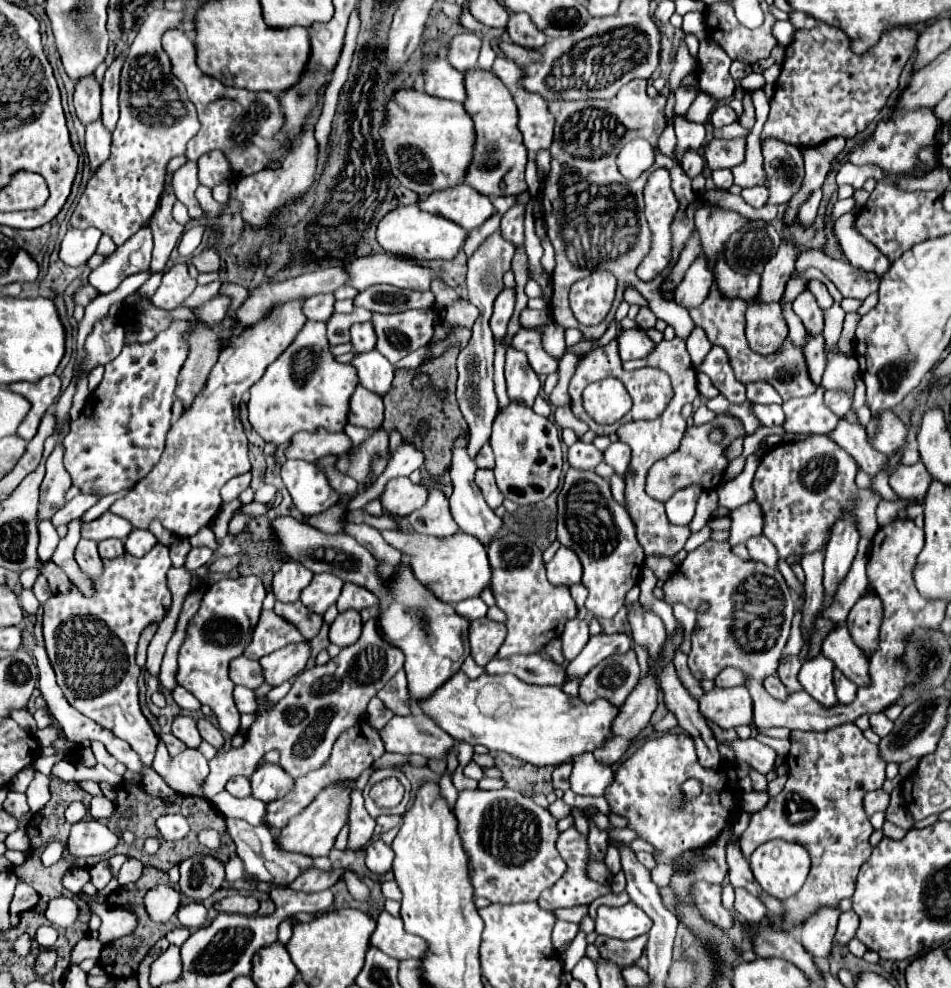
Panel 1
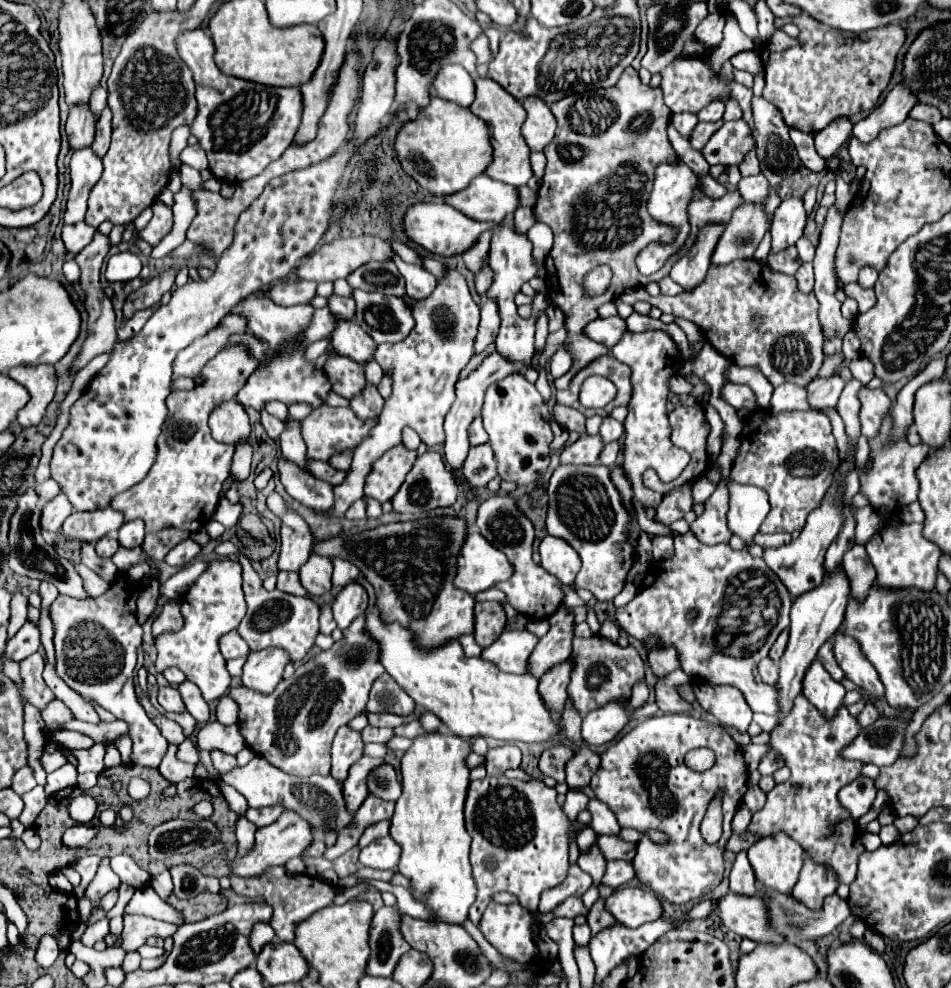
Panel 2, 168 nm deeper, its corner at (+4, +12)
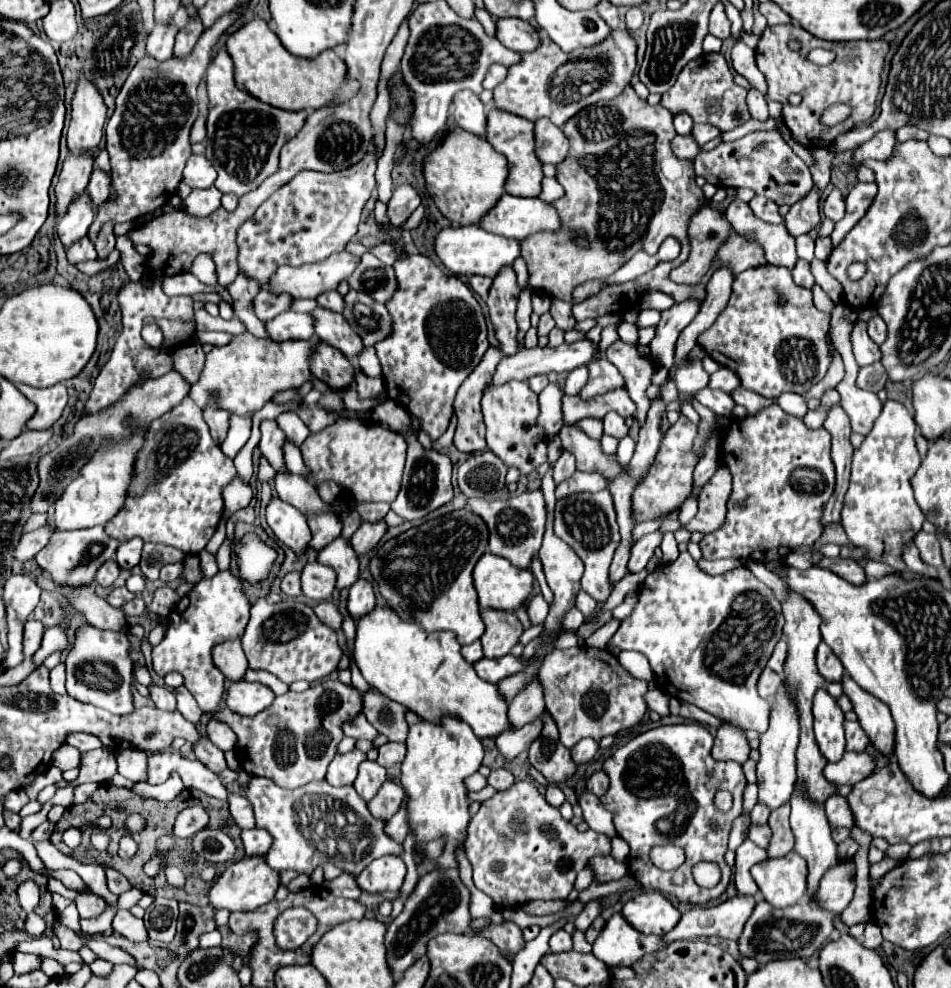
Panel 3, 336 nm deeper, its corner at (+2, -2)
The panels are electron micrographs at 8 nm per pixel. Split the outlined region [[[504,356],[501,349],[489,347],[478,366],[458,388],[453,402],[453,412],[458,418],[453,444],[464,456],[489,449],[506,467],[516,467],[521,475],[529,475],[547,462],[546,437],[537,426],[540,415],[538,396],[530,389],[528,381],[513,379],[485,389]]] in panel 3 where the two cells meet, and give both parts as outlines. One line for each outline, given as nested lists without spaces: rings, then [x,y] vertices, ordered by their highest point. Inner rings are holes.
[[[489,347],[486,350],[482,360],[475,366],[470,376],[464,380],[460,388],[457,390],[456,397],[453,402],[453,412],[458,418],[456,424],[456,431],[454,434],[453,444],[464,456],[471,455],[471,453],[480,453],[487,450],[487,442],[485,440],[485,424],[483,414],[481,411],[481,398],[485,391],[485,386],[491,382],[498,363],[505,355],[501,349]]]
[[[512,379],[495,384],[485,389],[481,398],[487,449],[497,454],[506,467],[518,468],[521,475],[529,475],[547,462],[548,451],[543,430],[537,426],[537,418],[540,415],[538,396],[528,383]]]

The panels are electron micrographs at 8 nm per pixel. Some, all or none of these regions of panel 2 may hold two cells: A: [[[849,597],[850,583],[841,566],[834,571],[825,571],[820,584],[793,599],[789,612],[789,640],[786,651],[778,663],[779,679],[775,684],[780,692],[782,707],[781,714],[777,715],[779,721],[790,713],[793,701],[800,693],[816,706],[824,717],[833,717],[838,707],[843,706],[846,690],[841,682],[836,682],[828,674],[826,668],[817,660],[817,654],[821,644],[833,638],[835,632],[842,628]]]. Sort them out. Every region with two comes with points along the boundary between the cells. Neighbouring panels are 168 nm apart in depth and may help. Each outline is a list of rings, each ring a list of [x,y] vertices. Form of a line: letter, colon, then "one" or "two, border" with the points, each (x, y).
A: two, border (816, 660), (803, 673), (801, 693)

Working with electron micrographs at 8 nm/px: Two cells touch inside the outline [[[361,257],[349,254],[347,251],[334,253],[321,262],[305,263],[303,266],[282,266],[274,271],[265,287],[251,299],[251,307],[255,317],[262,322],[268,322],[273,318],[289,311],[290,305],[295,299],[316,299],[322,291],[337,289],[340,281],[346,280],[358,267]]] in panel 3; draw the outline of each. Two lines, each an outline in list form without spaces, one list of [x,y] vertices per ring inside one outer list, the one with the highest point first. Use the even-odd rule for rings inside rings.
[[[342,251],[322,259],[321,262],[305,263],[298,267],[285,265],[274,271],[270,281],[265,285],[265,290],[269,290],[270,294],[274,295],[288,294],[294,300],[316,299],[322,291],[337,289],[340,281],[346,280],[358,267],[360,259],[361,257]]]
[[[261,287],[260,291],[254,295],[254,299],[251,299],[251,307],[255,317],[258,317],[262,322],[268,322],[289,311],[293,301],[294,299],[288,294],[270,294],[269,290]]]

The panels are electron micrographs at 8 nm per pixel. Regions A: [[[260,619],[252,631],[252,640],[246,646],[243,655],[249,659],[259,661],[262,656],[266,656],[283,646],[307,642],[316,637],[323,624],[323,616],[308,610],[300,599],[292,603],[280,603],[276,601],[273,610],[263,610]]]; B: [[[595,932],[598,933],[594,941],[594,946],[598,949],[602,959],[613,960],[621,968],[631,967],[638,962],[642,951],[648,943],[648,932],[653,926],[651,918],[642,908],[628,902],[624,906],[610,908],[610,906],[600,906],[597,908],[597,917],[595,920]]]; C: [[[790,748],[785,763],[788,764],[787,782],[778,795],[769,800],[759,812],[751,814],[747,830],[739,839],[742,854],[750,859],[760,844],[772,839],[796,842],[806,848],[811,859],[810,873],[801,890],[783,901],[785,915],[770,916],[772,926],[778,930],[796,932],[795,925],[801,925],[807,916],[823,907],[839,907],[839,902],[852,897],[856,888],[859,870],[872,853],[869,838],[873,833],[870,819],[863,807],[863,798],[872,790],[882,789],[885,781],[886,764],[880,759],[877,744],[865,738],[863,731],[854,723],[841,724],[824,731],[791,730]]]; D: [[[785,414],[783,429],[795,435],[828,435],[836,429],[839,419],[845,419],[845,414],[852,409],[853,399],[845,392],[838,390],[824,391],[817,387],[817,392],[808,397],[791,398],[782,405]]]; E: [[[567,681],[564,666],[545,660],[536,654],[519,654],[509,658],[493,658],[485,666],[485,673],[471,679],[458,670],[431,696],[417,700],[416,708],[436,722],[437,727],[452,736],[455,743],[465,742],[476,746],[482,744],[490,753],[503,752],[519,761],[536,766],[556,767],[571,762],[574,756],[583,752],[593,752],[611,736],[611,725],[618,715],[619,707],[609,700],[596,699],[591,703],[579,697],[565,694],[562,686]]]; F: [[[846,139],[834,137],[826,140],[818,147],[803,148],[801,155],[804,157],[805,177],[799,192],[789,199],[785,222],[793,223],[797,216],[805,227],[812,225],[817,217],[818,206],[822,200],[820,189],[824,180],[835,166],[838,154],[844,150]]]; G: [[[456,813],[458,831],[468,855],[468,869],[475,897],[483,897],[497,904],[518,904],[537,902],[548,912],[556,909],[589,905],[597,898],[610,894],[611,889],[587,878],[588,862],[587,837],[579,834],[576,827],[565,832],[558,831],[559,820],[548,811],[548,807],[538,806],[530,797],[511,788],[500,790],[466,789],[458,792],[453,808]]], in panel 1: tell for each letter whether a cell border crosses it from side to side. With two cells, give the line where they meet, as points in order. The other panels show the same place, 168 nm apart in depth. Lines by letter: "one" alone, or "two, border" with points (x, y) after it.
A: two, border (274, 609), (278, 615), (281, 615), (290, 622), (307, 640)
B: two, border (646, 934), (643, 933), (627, 940), (603, 934), (598, 935)
C: one
D: two, border (825, 391), (822, 395), (823, 403), (839, 418)
E: two, border (485, 673), (510, 672), (526, 683), (555, 684), (561, 687)
F: two, border (819, 189), (816, 188), (799, 206), (798, 215)
G: two, border (560, 832), (555, 846), (566, 869), (556, 881), (539, 894), (537, 901)

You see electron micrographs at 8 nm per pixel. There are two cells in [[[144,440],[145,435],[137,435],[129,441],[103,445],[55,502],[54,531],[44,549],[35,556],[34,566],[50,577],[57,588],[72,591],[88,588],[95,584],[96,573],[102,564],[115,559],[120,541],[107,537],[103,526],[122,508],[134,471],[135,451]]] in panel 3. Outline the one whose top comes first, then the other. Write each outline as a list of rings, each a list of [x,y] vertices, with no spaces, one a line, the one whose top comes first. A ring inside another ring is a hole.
[[[145,435],[129,438],[129,441],[109,443],[94,453],[81,473],[63,490],[61,498],[55,502],[55,514],[52,525],[55,531],[82,530],[85,527],[104,526],[118,514],[126,498],[127,487],[134,471],[135,451],[143,445]]]
[[[102,526],[85,527],[82,530],[53,531],[44,549],[35,556],[34,566],[52,579],[57,588],[72,591],[95,584],[96,573],[104,562],[115,559],[120,541],[109,538]]]

